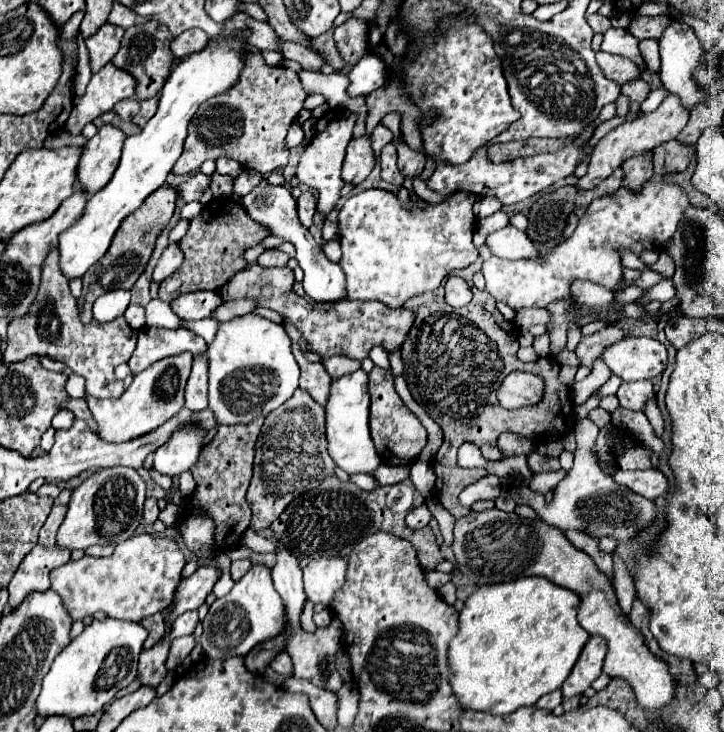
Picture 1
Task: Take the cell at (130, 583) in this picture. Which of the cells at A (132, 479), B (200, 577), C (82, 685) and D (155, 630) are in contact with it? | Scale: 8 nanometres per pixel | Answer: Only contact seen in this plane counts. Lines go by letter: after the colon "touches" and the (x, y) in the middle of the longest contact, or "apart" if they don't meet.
A: touches (124, 539)
B: touches (173, 595)
C: touches (122, 619)
D: touches (150, 615)

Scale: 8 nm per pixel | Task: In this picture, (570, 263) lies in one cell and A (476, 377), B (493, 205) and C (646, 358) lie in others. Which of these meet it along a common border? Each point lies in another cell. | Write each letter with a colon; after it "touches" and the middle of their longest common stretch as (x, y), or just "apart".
A: touches (490, 294)
B: apart
C: apart

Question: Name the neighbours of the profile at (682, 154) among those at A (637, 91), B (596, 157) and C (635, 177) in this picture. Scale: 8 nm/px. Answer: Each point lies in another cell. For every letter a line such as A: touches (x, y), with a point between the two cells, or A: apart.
A: apart
B: touches (664, 143)
C: touches (652, 165)

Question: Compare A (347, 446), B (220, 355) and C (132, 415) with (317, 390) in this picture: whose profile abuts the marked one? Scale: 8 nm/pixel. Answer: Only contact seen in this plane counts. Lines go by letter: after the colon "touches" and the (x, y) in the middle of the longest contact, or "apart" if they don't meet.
A: touches (328, 393)
B: touches (296, 363)
C: apart

